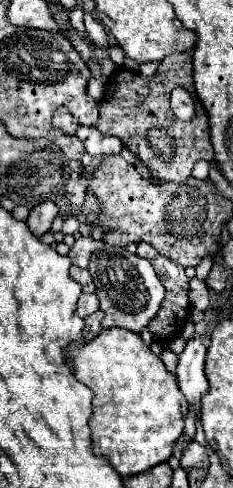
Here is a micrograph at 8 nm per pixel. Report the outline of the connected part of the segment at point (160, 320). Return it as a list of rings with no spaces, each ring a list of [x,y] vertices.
[[[138,243],[138,257],[154,261],[156,275],[166,287],[166,297],[158,315],[148,323],[148,329],[158,343],[166,343],[172,337],[180,335],[184,323],[188,321],[190,301],[188,301],[188,277],[184,275],[184,267],[172,263],[152,249],[148,243]]]

